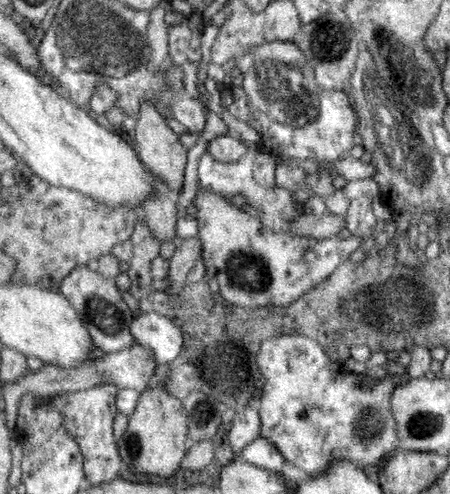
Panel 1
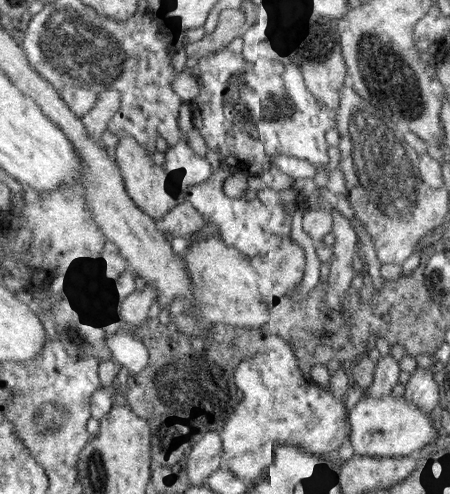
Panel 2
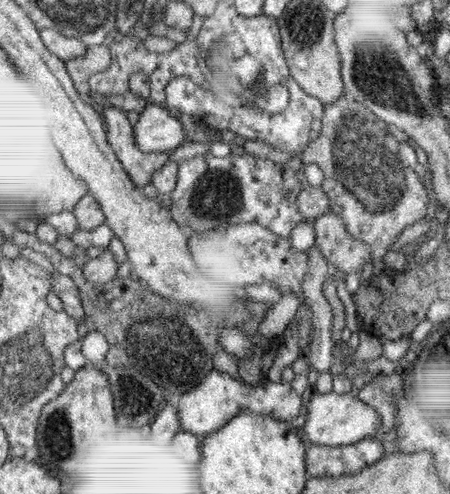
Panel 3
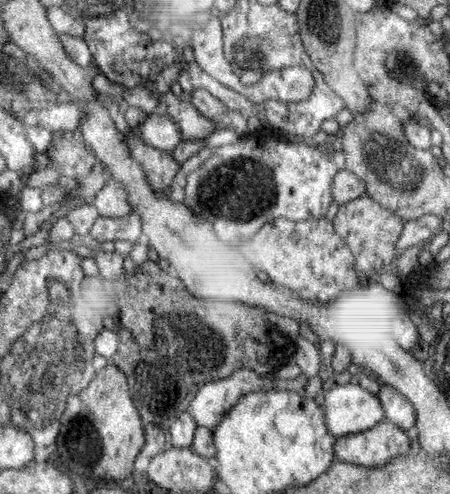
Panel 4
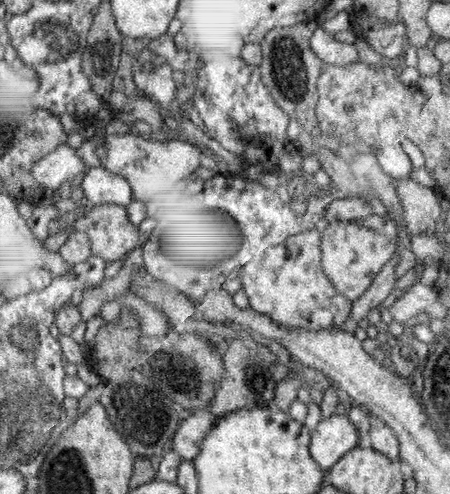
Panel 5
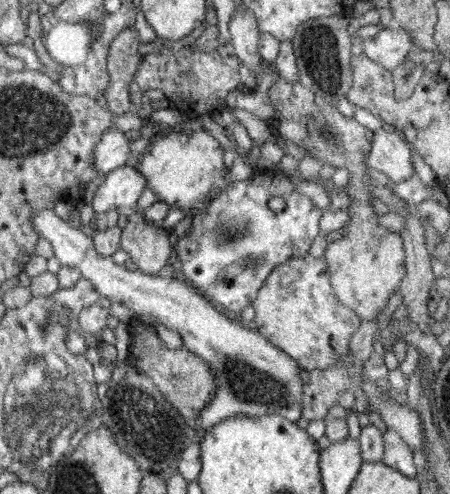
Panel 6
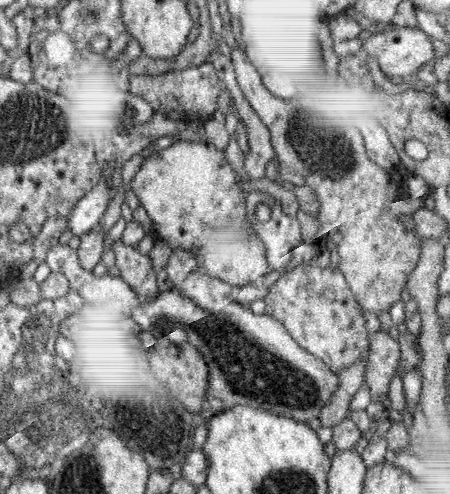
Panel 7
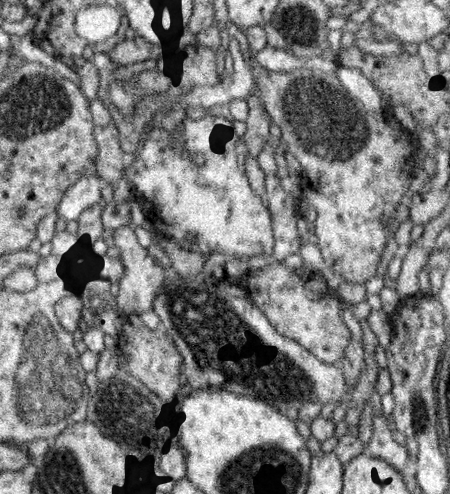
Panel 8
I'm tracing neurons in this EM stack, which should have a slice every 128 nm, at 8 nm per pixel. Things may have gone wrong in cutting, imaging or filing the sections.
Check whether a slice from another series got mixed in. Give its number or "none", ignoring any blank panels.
none

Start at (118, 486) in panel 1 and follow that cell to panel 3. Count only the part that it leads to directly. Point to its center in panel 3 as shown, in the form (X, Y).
(22, 482)

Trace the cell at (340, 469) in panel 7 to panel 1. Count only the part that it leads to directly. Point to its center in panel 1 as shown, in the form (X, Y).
(435, 415)

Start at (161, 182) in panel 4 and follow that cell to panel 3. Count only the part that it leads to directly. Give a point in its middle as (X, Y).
(140, 165)

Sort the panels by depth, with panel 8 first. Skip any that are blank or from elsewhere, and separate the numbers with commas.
8, 7, 6, 5, 4, 3, 2, 1

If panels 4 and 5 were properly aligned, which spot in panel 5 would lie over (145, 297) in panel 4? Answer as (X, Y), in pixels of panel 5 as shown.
(114, 346)

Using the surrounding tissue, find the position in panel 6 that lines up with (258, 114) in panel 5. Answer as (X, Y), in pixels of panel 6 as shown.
(291, 106)

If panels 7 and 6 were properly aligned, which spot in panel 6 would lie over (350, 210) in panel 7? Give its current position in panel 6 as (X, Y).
(362, 204)

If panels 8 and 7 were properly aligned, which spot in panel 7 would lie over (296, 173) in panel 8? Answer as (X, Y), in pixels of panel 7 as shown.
(295, 201)

